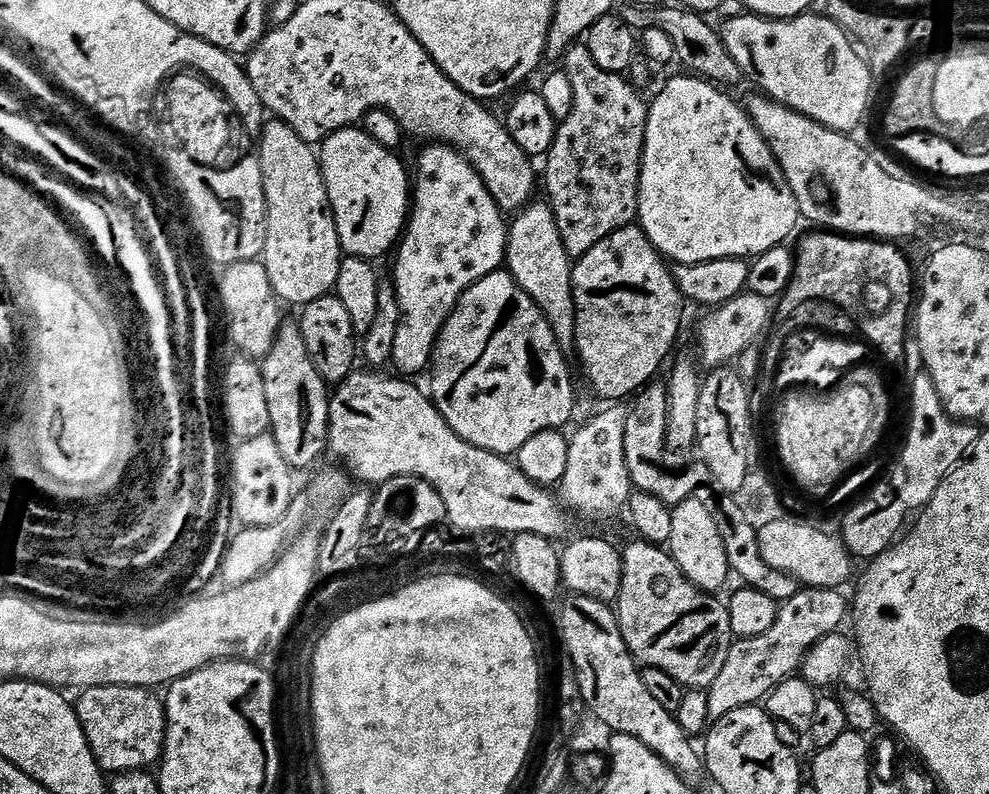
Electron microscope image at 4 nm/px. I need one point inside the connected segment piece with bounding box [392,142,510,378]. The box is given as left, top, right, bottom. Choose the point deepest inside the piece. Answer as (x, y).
(456, 235)

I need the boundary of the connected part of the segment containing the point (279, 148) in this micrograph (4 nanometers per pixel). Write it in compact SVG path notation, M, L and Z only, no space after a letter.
M275 118L269 121L260 140L258 136L268 211L262 263L277 297L285 305L303 306L335 289L342 249L313 145L298 138L298 134L294 134L292 127L284 121Z

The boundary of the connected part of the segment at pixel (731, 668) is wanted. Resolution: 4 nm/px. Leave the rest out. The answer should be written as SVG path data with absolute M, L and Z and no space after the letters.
M801 587L794 594L794 598L783 601L776 613L776 621L766 634L758 634L758 638L737 639L732 645L730 654L726 654L726 666L722 666L722 674L713 682L711 688L707 689L708 701L710 702L710 714L713 721L721 720L730 710L739 708L751 708L759 705L774 690L776 684L784 680L793 679L801 671L804 659L808 652L819 640L833 635L836 628L844 620L844 615L849 615L850 604L844 601L845 593L831 588L809 588Z

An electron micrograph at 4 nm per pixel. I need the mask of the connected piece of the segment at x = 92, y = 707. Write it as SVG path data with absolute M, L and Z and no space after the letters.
M94 686L79 693L80 701L74 704L76 716L101 772L125 774L148 770L163 757L168 720L164 716L165 701L156 695L155 691L130 686Z

